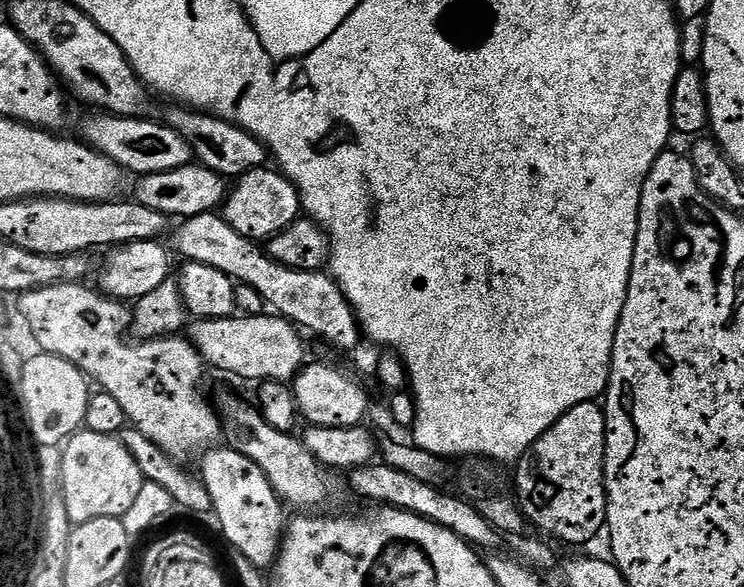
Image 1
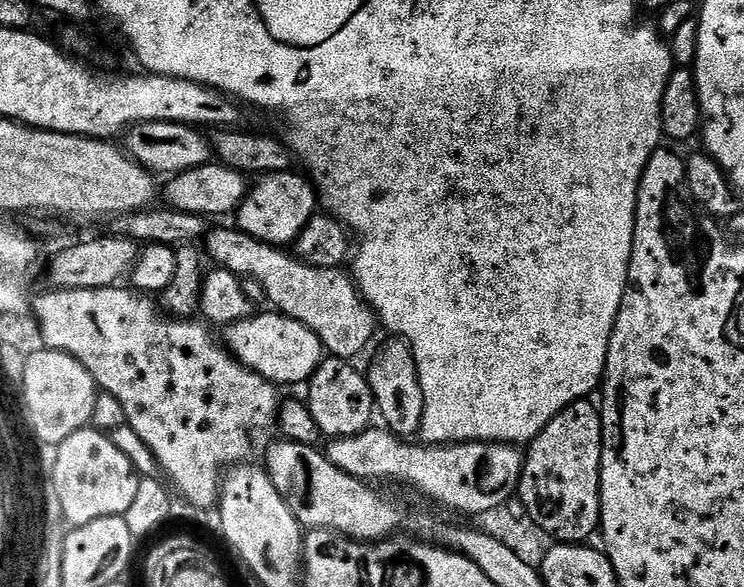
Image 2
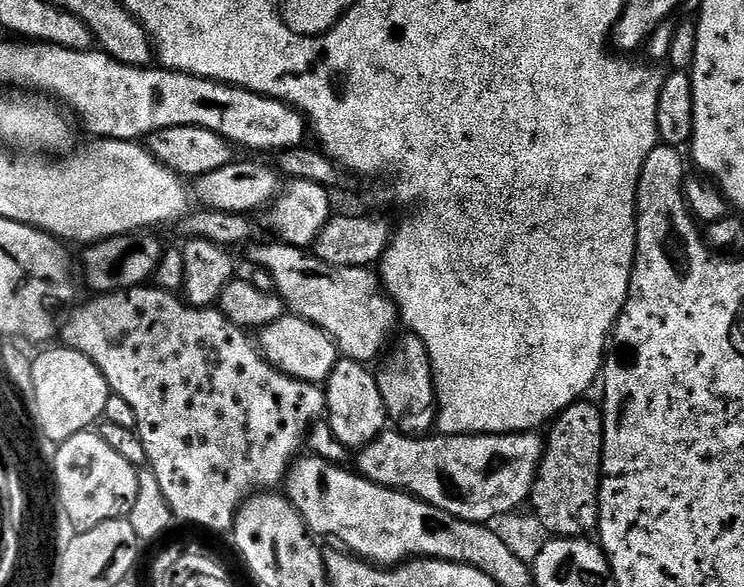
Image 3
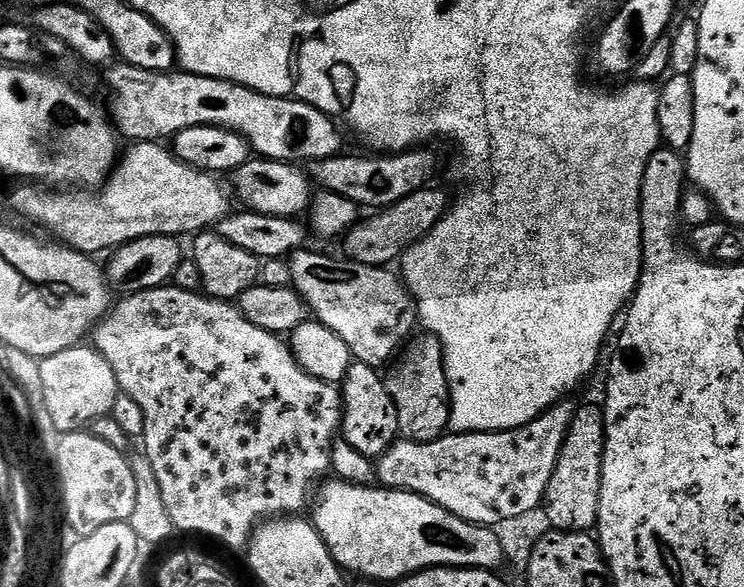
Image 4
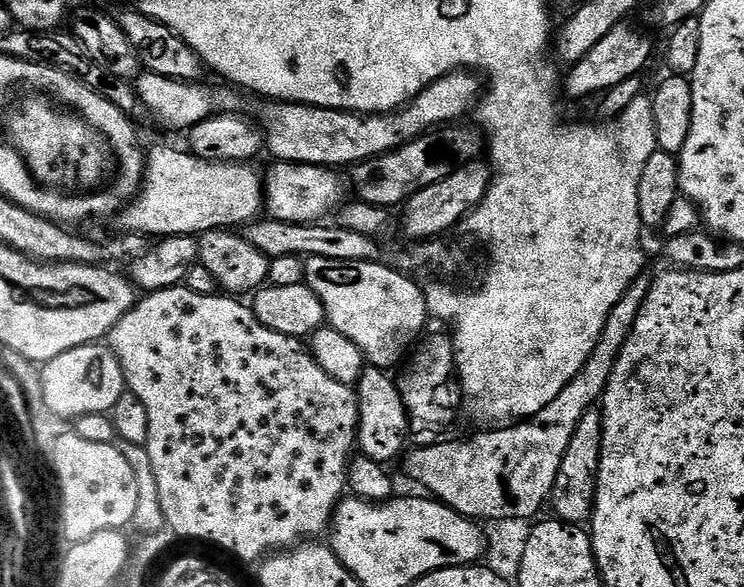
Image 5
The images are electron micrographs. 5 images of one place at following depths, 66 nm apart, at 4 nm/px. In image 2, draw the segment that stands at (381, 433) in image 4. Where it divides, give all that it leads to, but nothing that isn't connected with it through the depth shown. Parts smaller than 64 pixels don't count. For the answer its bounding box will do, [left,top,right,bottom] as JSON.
[306,358,378,437]

